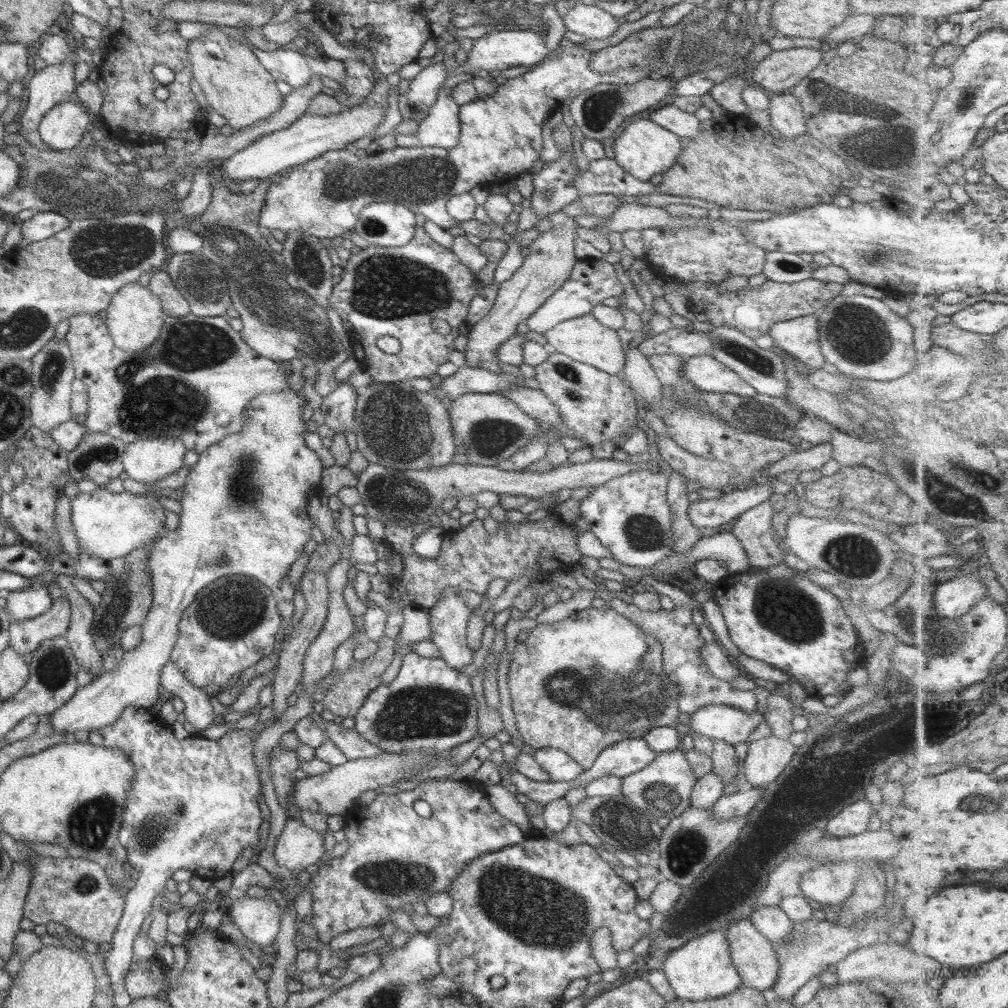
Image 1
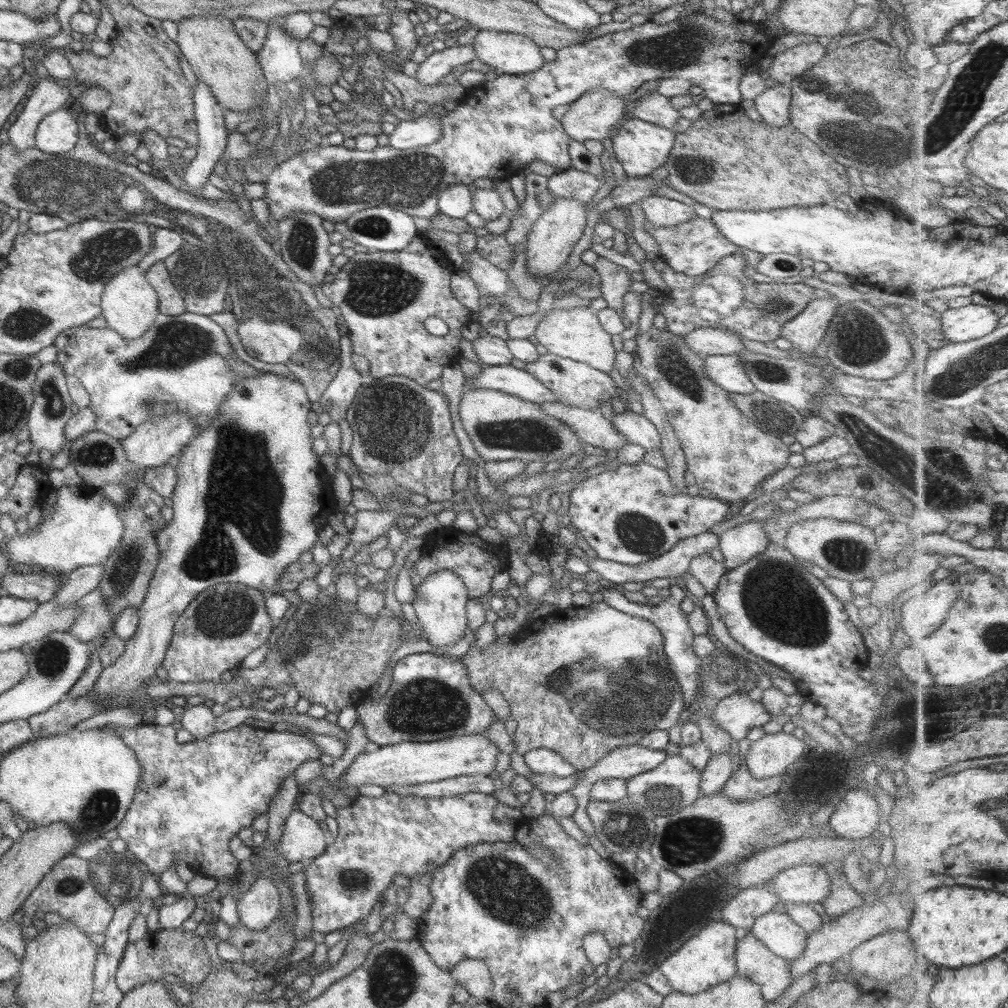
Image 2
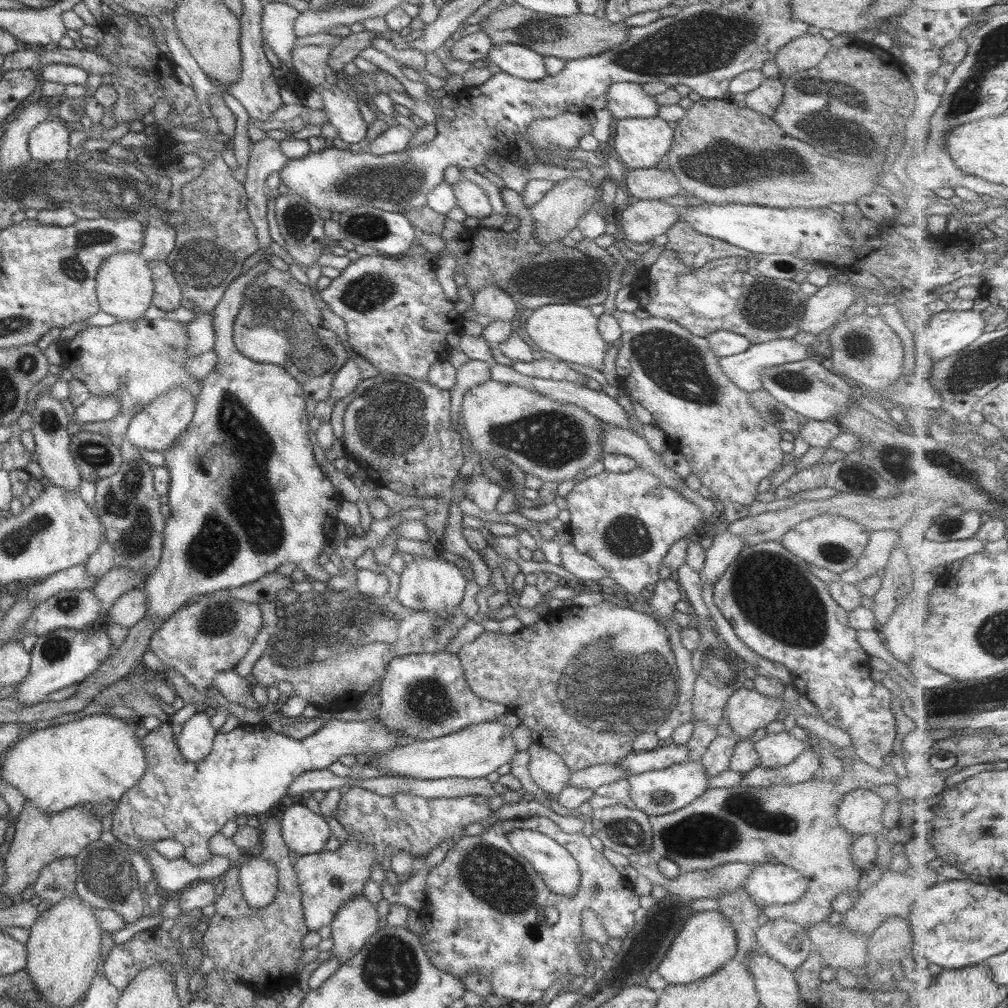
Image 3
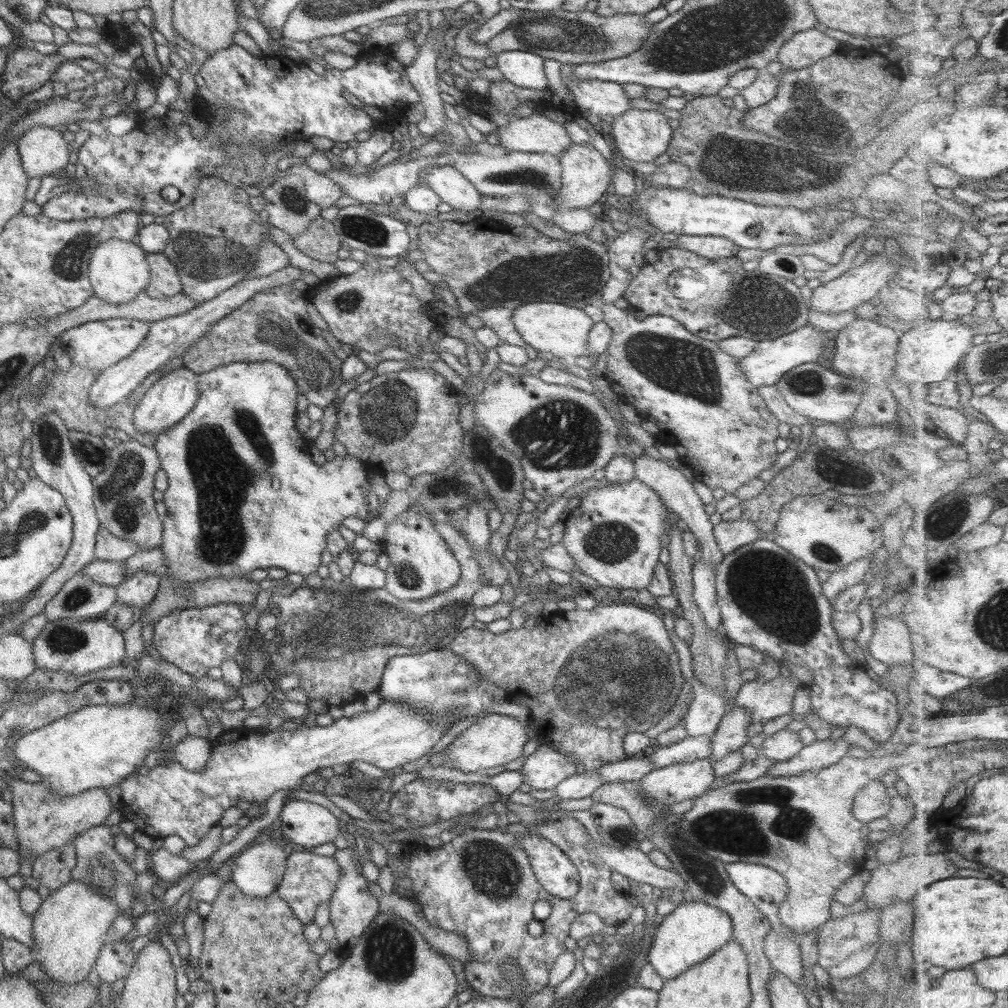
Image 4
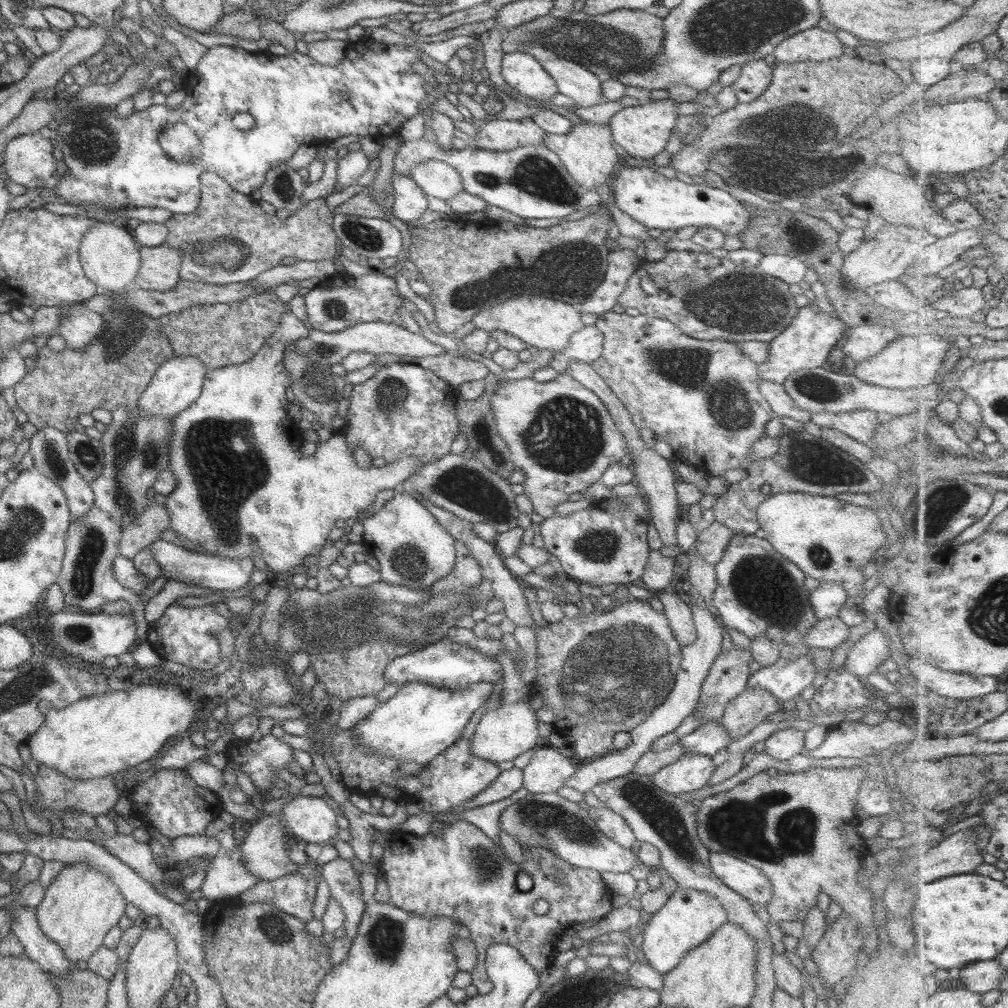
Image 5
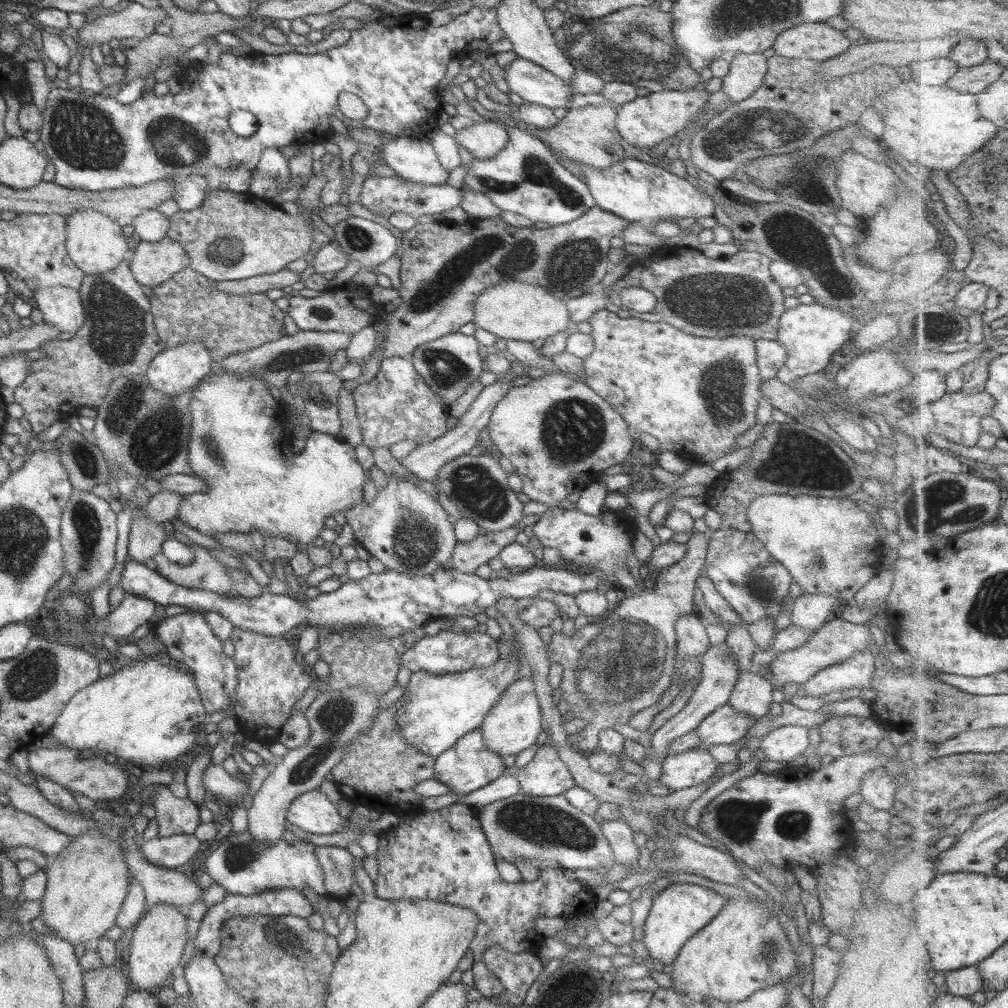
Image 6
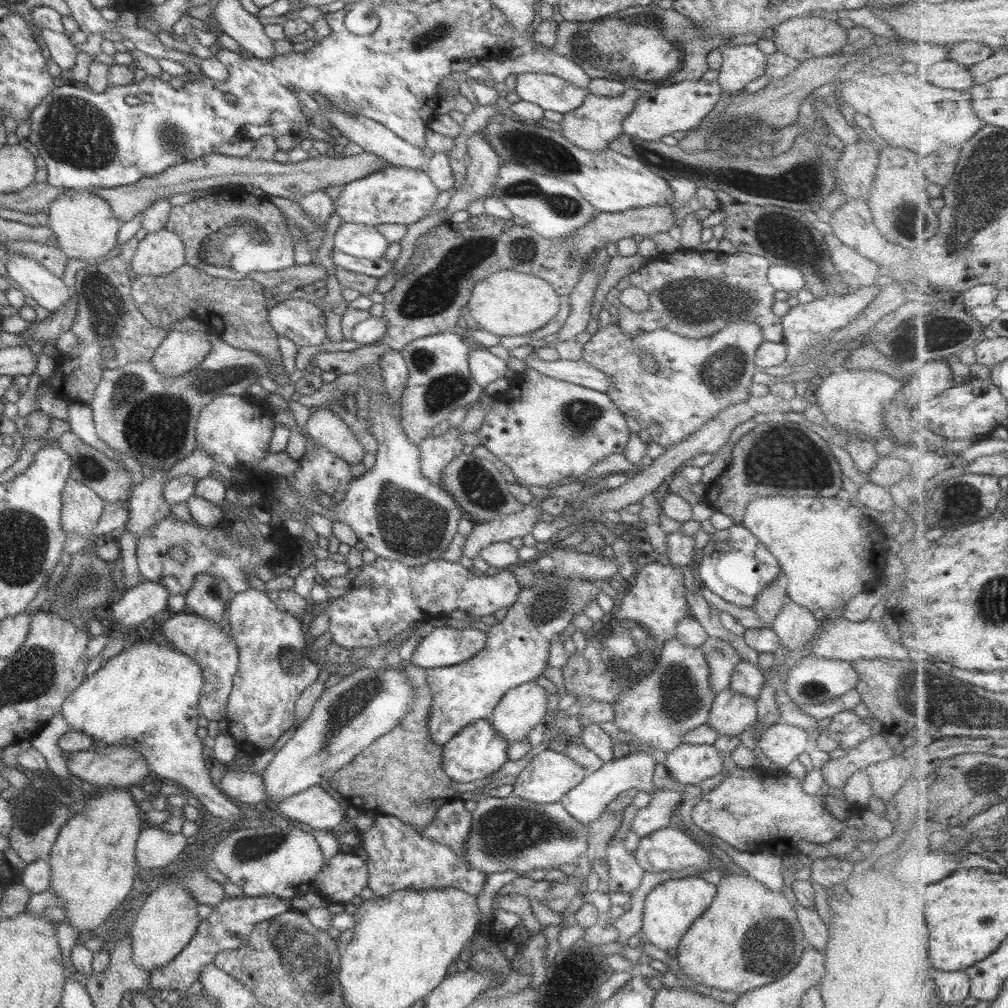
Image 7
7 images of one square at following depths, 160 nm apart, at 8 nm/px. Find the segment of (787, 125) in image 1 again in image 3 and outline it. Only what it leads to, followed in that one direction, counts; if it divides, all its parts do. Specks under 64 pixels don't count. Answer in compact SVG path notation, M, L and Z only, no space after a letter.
M764 78L757 88L745 94L744 103L747 109L769 117L776 111L783 93L784 84L780 78Z

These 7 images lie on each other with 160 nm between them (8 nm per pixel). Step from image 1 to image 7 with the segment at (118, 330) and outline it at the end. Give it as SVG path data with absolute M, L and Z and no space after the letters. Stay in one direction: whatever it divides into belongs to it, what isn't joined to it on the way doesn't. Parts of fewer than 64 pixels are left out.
M66 189L64 194L49 203L46 214L46 226L66 259L95 264L116 246L115 238L121 222L117 221L106 202L91 190Z

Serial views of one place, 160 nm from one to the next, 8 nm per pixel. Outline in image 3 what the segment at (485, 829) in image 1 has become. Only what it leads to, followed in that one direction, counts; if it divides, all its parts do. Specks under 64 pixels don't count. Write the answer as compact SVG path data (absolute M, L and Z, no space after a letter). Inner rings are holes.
M351 787L340 796L337 808L332 812L334 819L341 824L347 833L347 838L341 842L337 850L320 851L316 854L301 855L292 864L298 880L298 889L301 893L301 908L304 910L303 918L308 932L316 932L321 926L327 926L333 920L339 907L359 894L362 895L363 884L369 878L371 866L381 864L383 855L393 857L395 853L403 851L409 853L411 858L417 860L418 856L425 856L431 849L441 845L447 839L463 837L463 828L467 824L480 824L484 829L493 826L496 822L488 823L486 818L492 816L492 810L487 806L487 799L480 796L457 798L421 798L415 794L393 794L386 797ZM522 830L507 837L512 850L532 866L551 892L561 893L563 896L571 896L576 892L580 877L578 865L575 858L570 856L566 846L561 846L557 841L533 830Z

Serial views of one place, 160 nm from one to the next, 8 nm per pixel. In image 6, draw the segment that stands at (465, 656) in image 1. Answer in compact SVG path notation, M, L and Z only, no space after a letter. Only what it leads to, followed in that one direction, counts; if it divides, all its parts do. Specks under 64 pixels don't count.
M385 474L385 476L387 483L376 491L375 499L371 504L363 500L343 513L346 523L354 534L355 542L365 548L369 556L379 560L387 570L395 570L412 576L425 576L433 574L439 568L450 568L451 553L457 542L453 534L452 522L449 522L443 508L437 500L433 500L415 486L412 480L404 476L392 476L392 474Z

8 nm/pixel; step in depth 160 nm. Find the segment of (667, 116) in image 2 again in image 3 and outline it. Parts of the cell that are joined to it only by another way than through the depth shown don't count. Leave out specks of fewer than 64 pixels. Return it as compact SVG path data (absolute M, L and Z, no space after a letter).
M614 82L606 90L606 106L612 118L651 118L658 104L643 92L642 86L631 82Z

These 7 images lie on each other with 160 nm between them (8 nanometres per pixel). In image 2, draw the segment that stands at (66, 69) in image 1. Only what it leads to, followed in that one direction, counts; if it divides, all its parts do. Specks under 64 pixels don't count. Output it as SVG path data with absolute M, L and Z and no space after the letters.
M53 77L34 78L25 97L25 106L6 130L9 138L7 143L19 152L34 146L34 132L44 116L71 104L69 90L61 82L57 84Z

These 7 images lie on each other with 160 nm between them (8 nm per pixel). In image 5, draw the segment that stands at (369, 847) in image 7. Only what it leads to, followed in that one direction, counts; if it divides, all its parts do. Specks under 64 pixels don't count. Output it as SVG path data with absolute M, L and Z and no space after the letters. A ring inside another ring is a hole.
M453 820L444 824L443 829L425 836L414 836L405 831L394 830L391 834L391 846L399 842L399 848L385 850L376 860L378 870L389 891L389 904L399 910L409 911L411 914L424 915L425 918L448 918L456 922L466 933L476 948L476 963L469 971L471 984L477 989L477 994L485 995L492 989L492 982L487 978L484 969L484 955L488 946L493 944L508 944L527 961L532 969L540 974L550 968L555 955L555 944L568 928L577 923L597 922L609 914L610 896L613 894L602 883L599 873L594 870L571 866L567 862L556 859L549 850L539 846L522 849L525 862L520 866L511 862L499 850L490 838L487 838L476 826ZM535 900L546 900L549 910L543 916L533 912L532 904Z

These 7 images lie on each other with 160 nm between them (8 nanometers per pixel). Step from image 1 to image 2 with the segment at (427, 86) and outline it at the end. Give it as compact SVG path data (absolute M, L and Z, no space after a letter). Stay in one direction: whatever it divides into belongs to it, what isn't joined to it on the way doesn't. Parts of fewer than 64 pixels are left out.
M472 45L445 47L425 57L425 60L419 63L414 78L423 86L437 85L438 80L449 74L453 67L469 63L473 59Z

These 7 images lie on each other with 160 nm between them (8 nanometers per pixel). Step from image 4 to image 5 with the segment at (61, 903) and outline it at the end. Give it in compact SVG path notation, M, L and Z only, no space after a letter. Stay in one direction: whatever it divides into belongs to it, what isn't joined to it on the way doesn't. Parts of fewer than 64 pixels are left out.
M84 862L77 864L65 864L63 869L44 888L44 895L35 907L36 921L43 934L59 945L62 953L74 968L77 962L87 960L99 946L102 945L105 933L119 922L119 918L124 915L125 901L117 892L113 883L92 866L87 866Z

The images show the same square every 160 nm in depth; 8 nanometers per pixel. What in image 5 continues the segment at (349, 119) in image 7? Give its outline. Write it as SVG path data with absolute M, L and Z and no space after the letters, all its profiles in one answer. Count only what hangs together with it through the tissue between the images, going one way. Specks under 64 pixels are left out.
M426 160L414 166L409 177L425 195L449 200L462 191L457 171L439 160Z

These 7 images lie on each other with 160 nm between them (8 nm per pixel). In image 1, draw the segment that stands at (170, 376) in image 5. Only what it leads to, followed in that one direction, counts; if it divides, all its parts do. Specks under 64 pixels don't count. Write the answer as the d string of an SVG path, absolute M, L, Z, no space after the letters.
M170 436L135 440L127 444L122 452L122 471L129 480L152 484L185 466L185 452L183 443Z

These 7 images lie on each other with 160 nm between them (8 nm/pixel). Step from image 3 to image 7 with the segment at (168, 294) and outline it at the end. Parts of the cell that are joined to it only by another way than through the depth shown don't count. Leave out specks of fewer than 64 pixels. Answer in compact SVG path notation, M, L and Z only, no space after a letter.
M165 228L141 238L130 261L131 272L135 277L164 276L183 264L186 264L184 246L172 231Z

